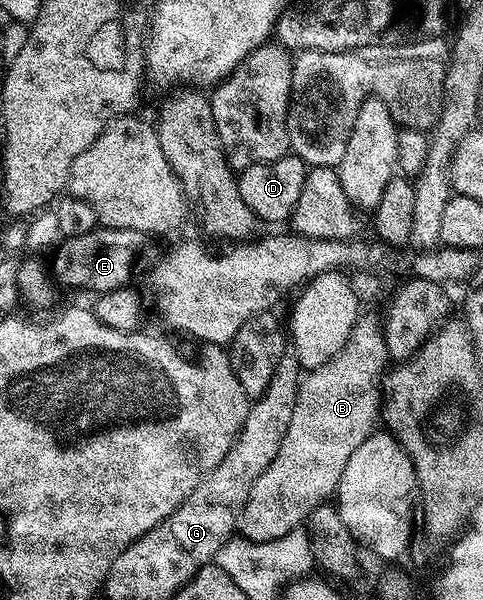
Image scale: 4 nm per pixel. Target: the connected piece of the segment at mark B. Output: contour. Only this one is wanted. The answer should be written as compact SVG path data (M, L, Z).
M362 315L359 316L358 322L352 327L344 347L340 347L340 351L336 355L332 355L332 359L328 359L328 363L309 370L303 376L302 384L299 385L298 394L296 395L296 407L292 411L292 423L288 423L288 431L284 431L284 443L280 443L280 451L276 451L276 459L272 459L272 463L268 463L268 467L264 467L264 475L260 475L260 479L256 479L256 483L252 483L252 491L248 495L248 503L242 509L240 531L246 539L266 541L276 540L278 536L288 535L294 528L305 526L309 522L312 511L316 511L320 506L327 504L337 494L338 484L344 475L344 467L348 467L348 459L352 459L352 451L356 451L356 447L360 447L360 443L364 443L364 439L368 439L371 433L375 432L377 425L374 424L377 421L379 424L380 410L384 405L384 378L387 376L390 364L391 360L388 347L386 346L383 322L379 318L377 321L374 317Z

